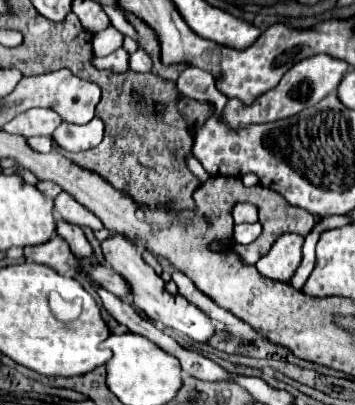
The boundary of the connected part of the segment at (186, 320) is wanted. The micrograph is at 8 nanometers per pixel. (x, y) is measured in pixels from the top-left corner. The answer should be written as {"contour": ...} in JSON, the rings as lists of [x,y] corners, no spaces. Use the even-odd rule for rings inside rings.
{"contour":[[[114,234],[106,242],[102,242],[102,252],[104,252],[106,264],[114,272],[124,276],[124,280],[128,282],[130,292],[132,292],[132,304],[138,310],[142,310],[152,322],[162,322],[164,326],[190,336],[194,342],[208,342],[216,334],[216,328],[212,326],[210,318],[202,310],[196,310],[196,306],[192,306],[184,296],[170,294],[166,290],[166,282],[142,260],[138,248],[132,246],[132,242],[128,238],[124,238],[120,234]]]}

